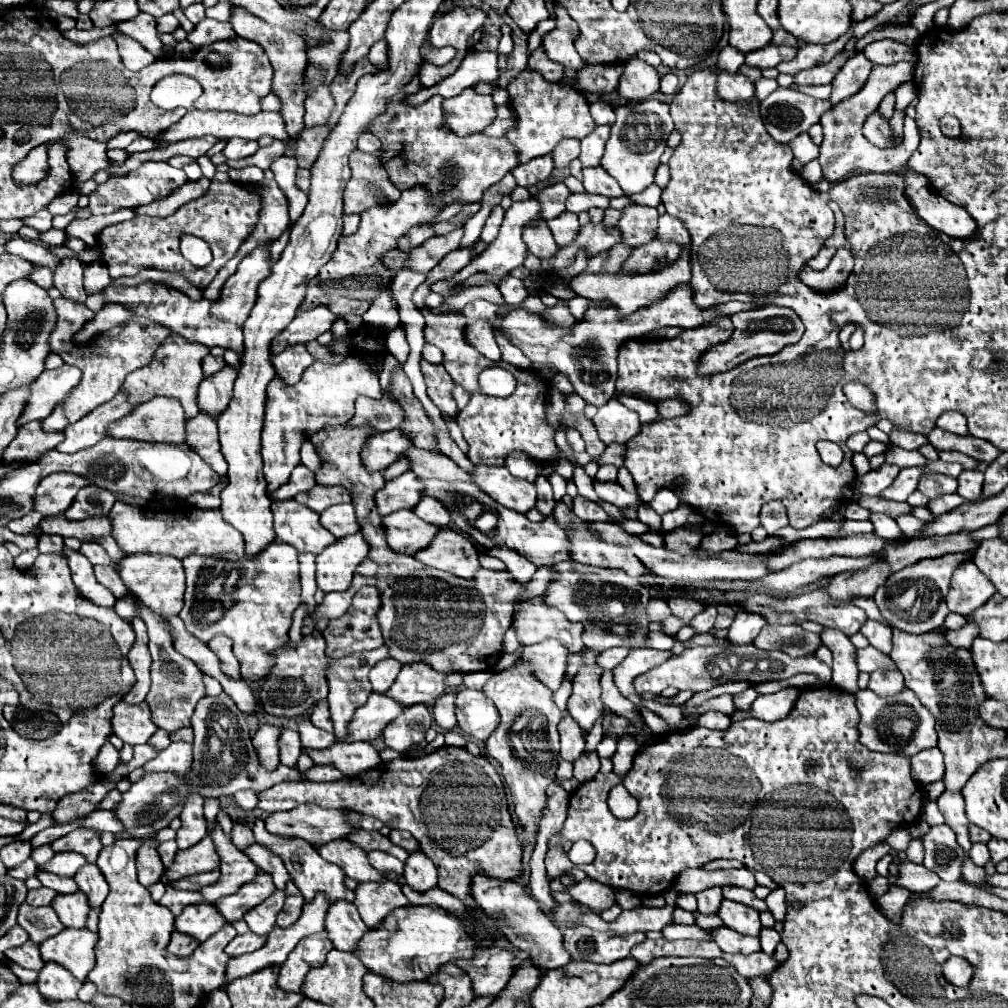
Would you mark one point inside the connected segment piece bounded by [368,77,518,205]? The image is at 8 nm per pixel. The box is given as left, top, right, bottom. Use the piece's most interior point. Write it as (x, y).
(416, 150)

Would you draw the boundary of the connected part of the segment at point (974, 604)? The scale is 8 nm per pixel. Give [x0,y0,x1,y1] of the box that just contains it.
[946,561,996,615]

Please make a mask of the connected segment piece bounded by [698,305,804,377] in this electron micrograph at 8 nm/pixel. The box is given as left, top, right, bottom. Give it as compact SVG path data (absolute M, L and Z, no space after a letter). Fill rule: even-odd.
M766 305L762 309L736 313L736 315L732 315L732 321L734 321L732 337L726 343L720 343L720 345L708 349L704 353L704 357L700 357L700 361L698 361L698 375L700 377L730 371L730 369L738 367L740 363L744 363L752 357L774 355L780 349L784 349L786 345L792 345L792 343L800 341L800 337L804 333L804 325L802 325L800 317L796 315L796 311L786 309L786 307L778 307L778 305ZM756 325L768 325L768 327L758 329Z

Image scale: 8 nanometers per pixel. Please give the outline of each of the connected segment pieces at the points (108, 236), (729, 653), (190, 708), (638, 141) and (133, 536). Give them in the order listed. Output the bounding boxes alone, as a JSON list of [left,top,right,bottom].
[[98,173,262,291],[634,645,832,693],[138,603,204,733],[602,99,674,195],[108,501,244,559]]

